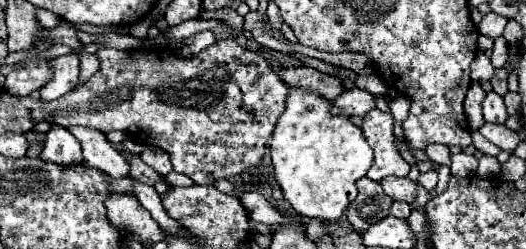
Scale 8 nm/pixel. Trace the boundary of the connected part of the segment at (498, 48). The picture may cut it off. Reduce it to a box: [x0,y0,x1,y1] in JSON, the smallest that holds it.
[491,37,509,69]

